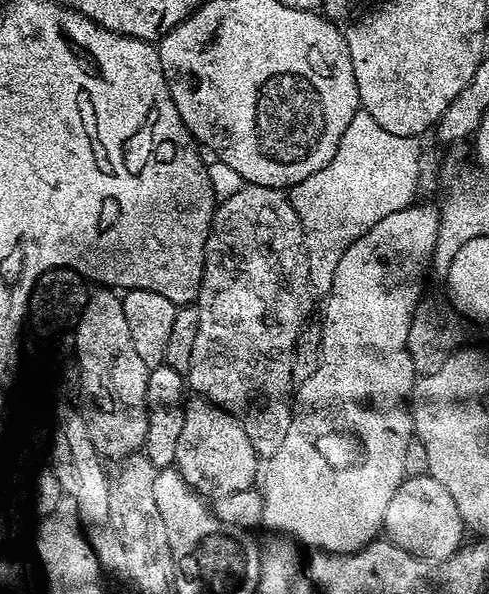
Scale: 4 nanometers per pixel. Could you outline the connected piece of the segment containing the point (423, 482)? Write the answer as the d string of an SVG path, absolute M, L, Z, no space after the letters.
M427 473L413 475L403 479L400 489L396 489L392 496L388 510L384 512L385 538L413 555L425 559L446 559L464 543L460 512L448 489L440 485L435 477Z

